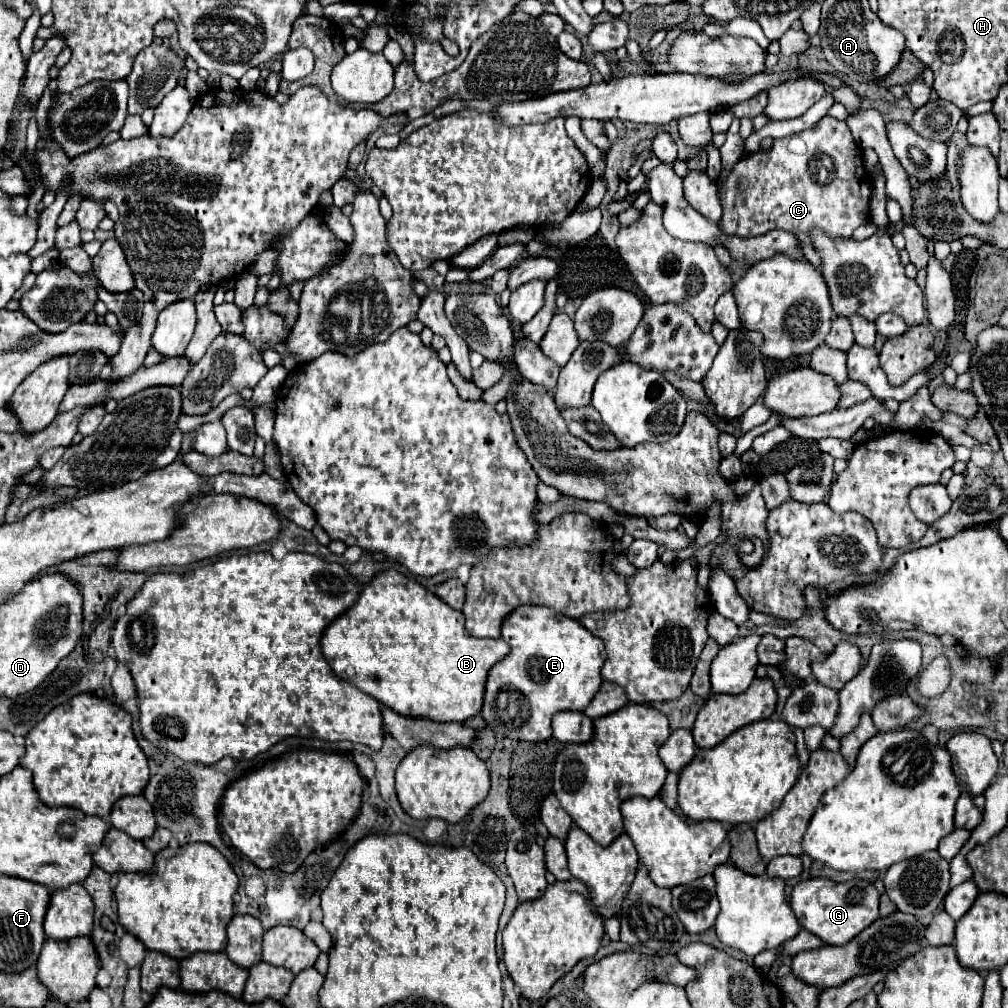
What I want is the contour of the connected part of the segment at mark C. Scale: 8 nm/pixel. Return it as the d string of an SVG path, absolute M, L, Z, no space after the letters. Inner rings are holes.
M823 117L813 129L807 129L805 133L797 133L793 137L783 137L783 139L775 139L773 147L769 151L757 151L757 153L749 153L745 157L741 157L735 167L731 169L729 177L723 179L723 181L717 181L717 193L719 193L719 199L721 199L721 207L723 207L723 217L719 221L719 229L725 233L725 235L733 235L733 237L741 237L741 239L751 239L751 237L757 237L757 235L765 235L773 229L781 229L781 231L789 231L789 233L809 233L813 229L821 229L823 233L827 233L831 239L847 239L851 237L851 233L863 225L863 223L869 223L871 219L871 213L869 213L869 199L871 199L871 185L869 185L869 179L865 177L865 171L861 167L861 163L855 163L855 159L861 155L861 149L859 145L855 145L853 137L851 137L851 131L849 127L843 123L843 121L837 121L833 117Z

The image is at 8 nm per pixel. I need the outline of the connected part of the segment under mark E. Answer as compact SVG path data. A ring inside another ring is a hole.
M521 605L505 617L501 625L501 639L511 647L511 651L489 669L481 717L485 719L487 727L501 737L529 743L545 741L551 737L551 717L557 711L583 711L597 693L601 685L601 667L605 663L603 641L581 627L577 619L561 617L549 607L533 605Z

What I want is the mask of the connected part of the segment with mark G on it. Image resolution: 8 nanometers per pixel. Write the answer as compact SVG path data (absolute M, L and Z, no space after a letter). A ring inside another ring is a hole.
M807 879L793 887L791 909L803 929L817 935L827 945L845 945L875 919L879 919L879 893L867 879L835 883L831 879Z

